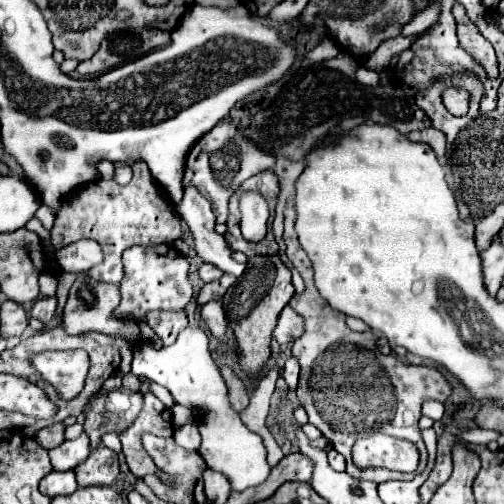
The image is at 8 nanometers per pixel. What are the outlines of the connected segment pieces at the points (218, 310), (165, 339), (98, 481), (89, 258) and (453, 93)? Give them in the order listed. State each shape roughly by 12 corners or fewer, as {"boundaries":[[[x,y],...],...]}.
{"boundaries":[[[221,302],[201,308],[209,332],[219,342],[227,338],[227,318]],[[157,310],[145,322],[163,346],[175,342],[187,326],[185,310]],[[103,444],[75,468],[79,486],[111,486],[117,454]],[[77,240],[57,250],[65,272],[81,274],[103,262],[95,240]],[[449,86],[441,94],[445,108],[455,116],[469,110],[471,92]]]}

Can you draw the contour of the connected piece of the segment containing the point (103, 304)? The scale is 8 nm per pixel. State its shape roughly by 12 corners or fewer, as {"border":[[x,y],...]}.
{"border":[[81,274],[69,290],[61,326],[83,332],[123,334],[139,342],[137,324],[113,316],[119,286]]}

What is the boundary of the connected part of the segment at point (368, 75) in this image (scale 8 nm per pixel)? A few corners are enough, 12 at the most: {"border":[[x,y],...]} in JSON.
{"border":[[365,66],[355,70],[355,78],[363,86],[377,86],[379,74]]}

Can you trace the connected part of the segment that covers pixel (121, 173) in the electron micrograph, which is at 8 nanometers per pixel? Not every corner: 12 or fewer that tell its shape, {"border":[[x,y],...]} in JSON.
{"border":[[115,166],[113,180],[117,184],[129,184],[131,166]]}

